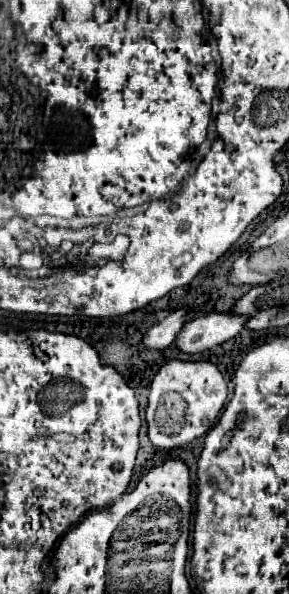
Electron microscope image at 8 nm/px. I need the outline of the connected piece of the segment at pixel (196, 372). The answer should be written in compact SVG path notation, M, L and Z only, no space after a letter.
M168 360L150 384L146 424L148 438L160 450L174 450L208 434L228 400L228 384L208 360Z

